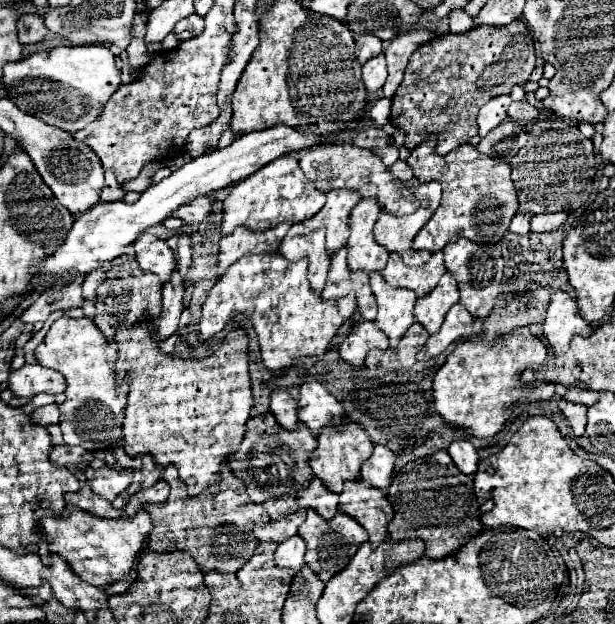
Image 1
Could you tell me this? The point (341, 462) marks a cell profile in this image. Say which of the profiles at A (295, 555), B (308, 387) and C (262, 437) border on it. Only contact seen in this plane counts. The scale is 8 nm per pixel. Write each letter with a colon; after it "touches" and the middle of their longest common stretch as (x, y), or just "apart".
A: apart
B: touches (329, 423)
C: touches (314, 448)

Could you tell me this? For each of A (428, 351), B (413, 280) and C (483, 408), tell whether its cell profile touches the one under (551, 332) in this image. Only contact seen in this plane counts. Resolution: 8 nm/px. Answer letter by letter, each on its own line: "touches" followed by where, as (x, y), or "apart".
A: apart
B: apart
C: touches (547, 344)

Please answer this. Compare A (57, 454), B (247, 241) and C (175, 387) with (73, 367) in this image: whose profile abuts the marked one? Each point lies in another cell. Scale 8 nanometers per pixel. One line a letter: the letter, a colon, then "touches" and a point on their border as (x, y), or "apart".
A: touches (87, 449)
B: apart
C: touches (123, 418)

